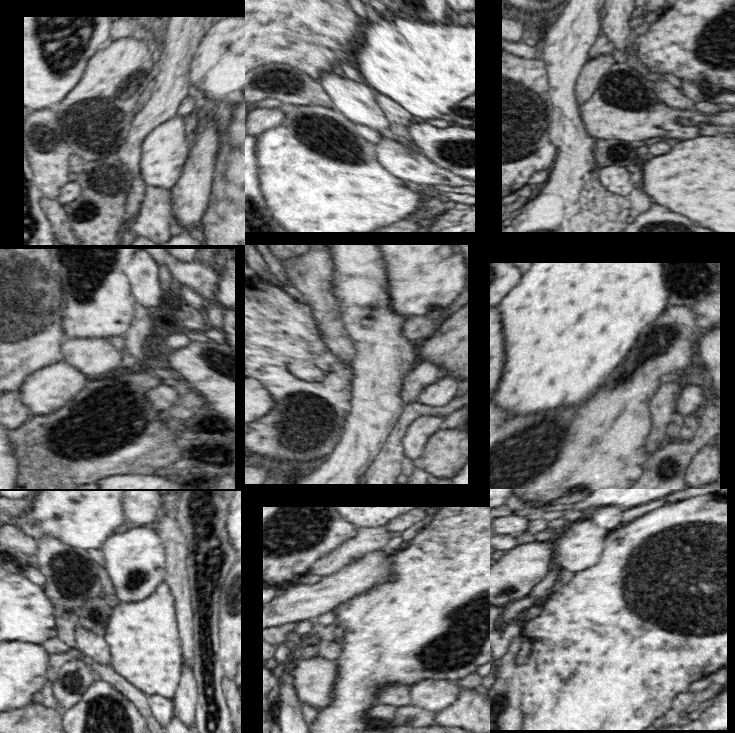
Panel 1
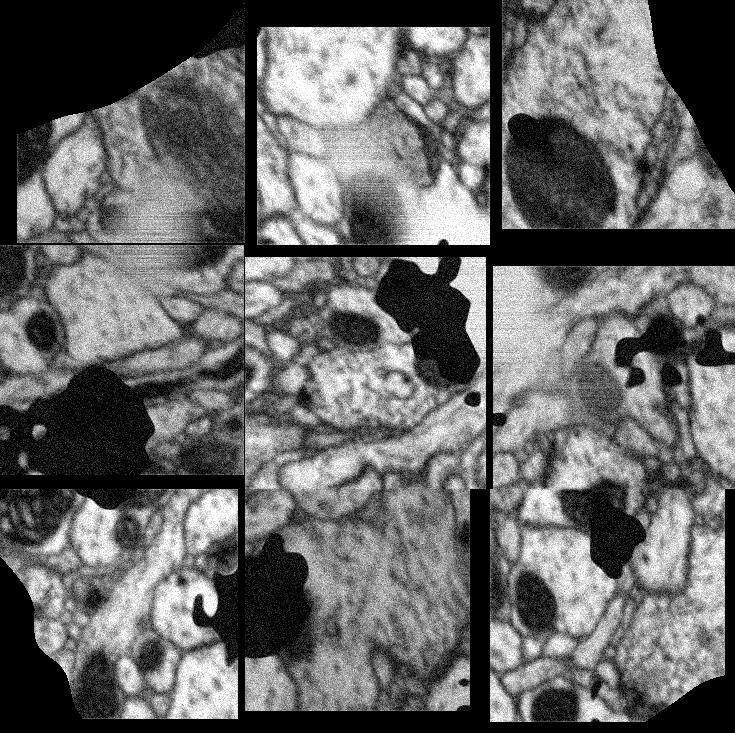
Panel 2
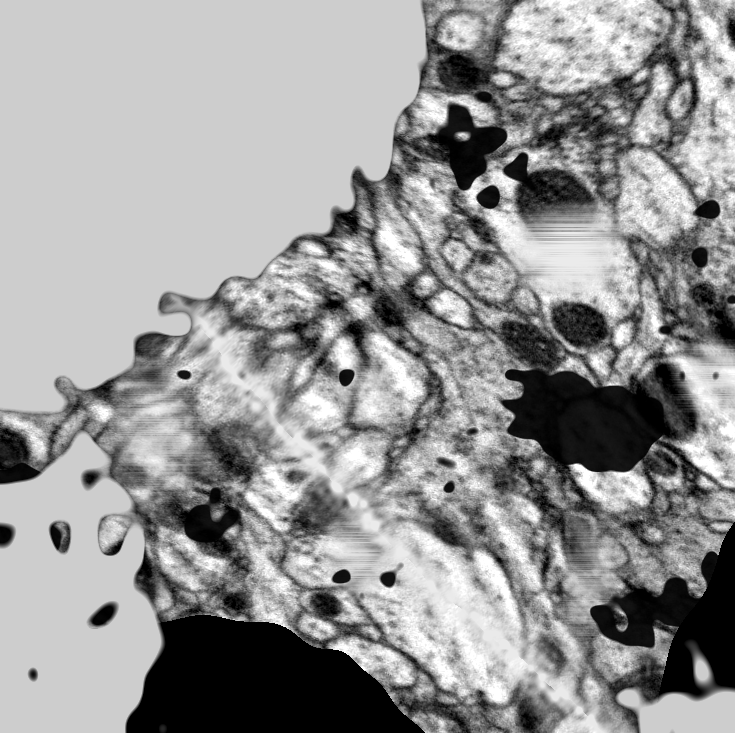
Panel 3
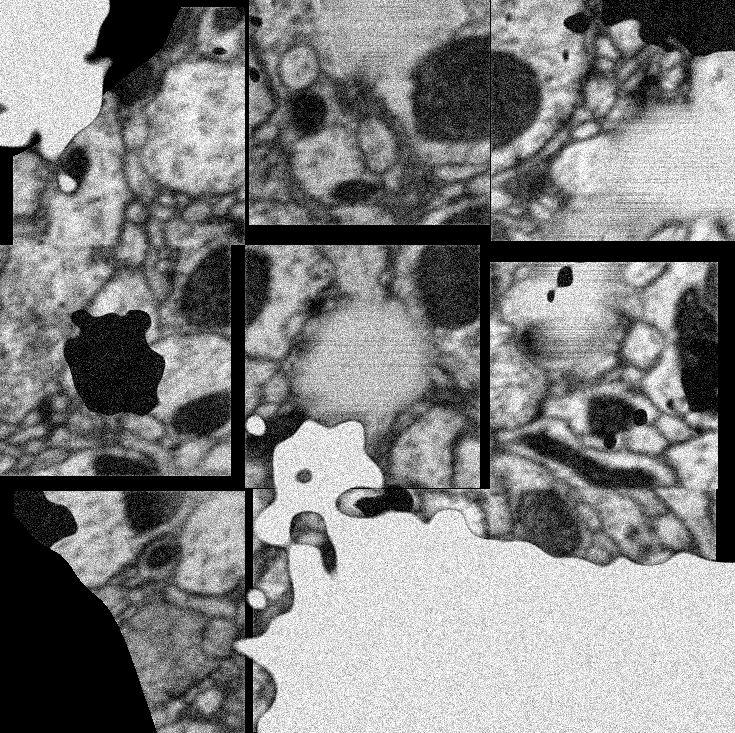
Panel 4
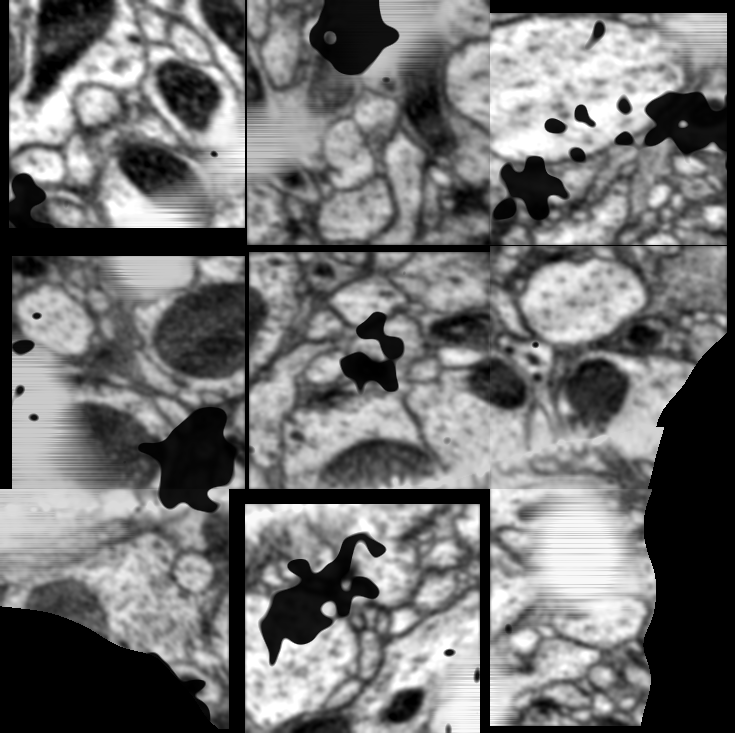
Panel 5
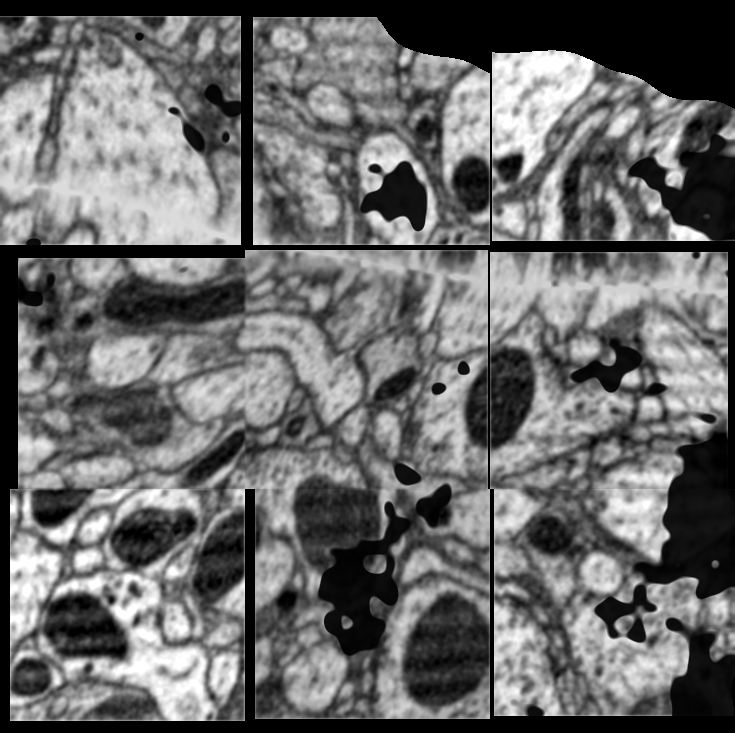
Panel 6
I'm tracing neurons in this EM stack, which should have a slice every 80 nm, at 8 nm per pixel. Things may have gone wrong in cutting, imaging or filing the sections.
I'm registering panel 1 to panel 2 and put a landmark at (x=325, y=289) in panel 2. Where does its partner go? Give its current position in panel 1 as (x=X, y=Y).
(x=160, y=350)

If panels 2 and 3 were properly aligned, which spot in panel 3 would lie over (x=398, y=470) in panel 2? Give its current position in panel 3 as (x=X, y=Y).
(x=399, y=325)

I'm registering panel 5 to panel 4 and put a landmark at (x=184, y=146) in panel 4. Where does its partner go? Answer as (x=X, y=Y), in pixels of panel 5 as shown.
(x=317, y=663)

